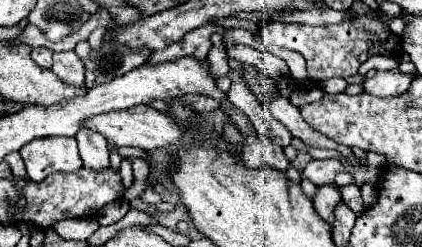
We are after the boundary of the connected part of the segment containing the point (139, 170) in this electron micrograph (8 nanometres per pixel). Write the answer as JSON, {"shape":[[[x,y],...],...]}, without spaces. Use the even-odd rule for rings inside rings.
{"shape":[[[130,157],[128,161],[130,161],[130,163],[132,163],[132,167],[134,167],[134,185],[128,189],[126,199],[128,199],[128,201],[132,201],[132,199],[136,199],[136,197],[144,191],[144,187],[146,187],[146,177],[148,177],[150,167],[148,167],[148,163],[146,163],[144,159]]]}

